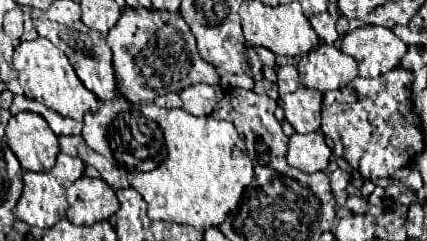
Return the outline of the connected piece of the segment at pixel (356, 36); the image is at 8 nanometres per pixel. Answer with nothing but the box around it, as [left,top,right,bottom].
[341,25,407,77]

